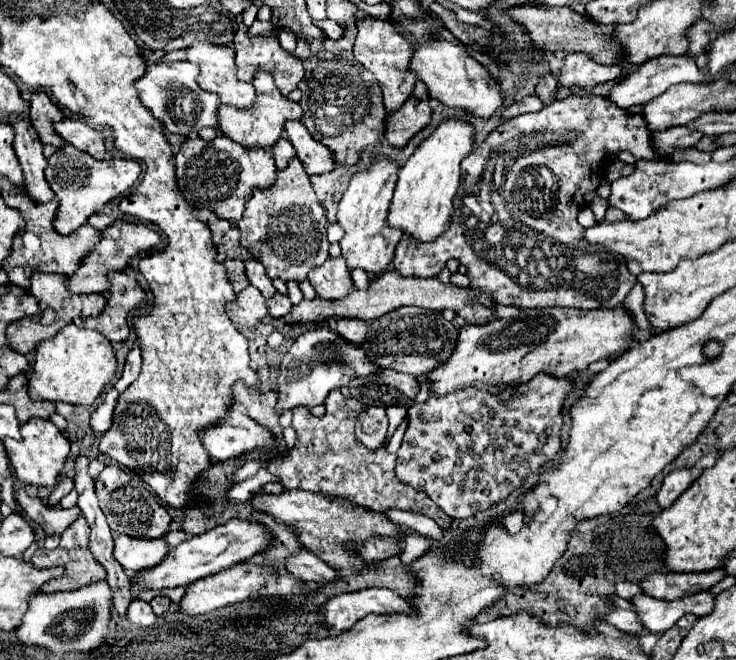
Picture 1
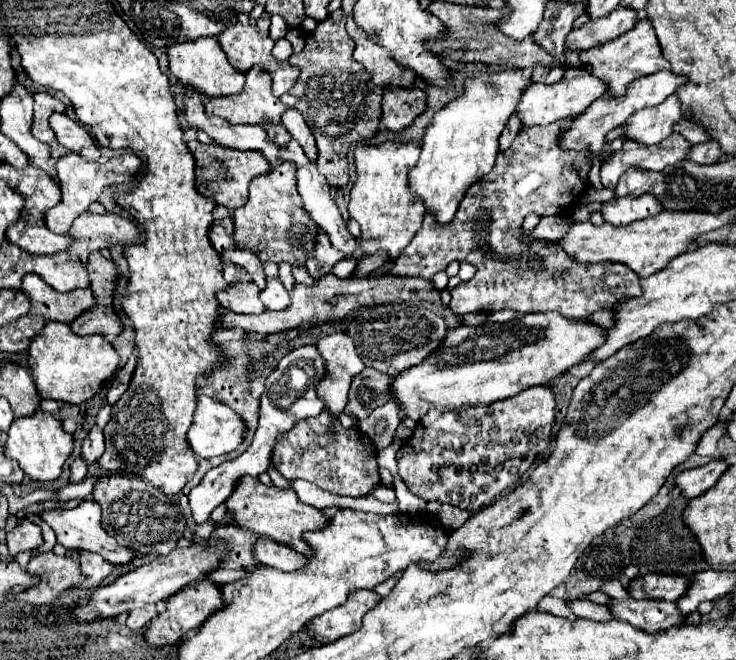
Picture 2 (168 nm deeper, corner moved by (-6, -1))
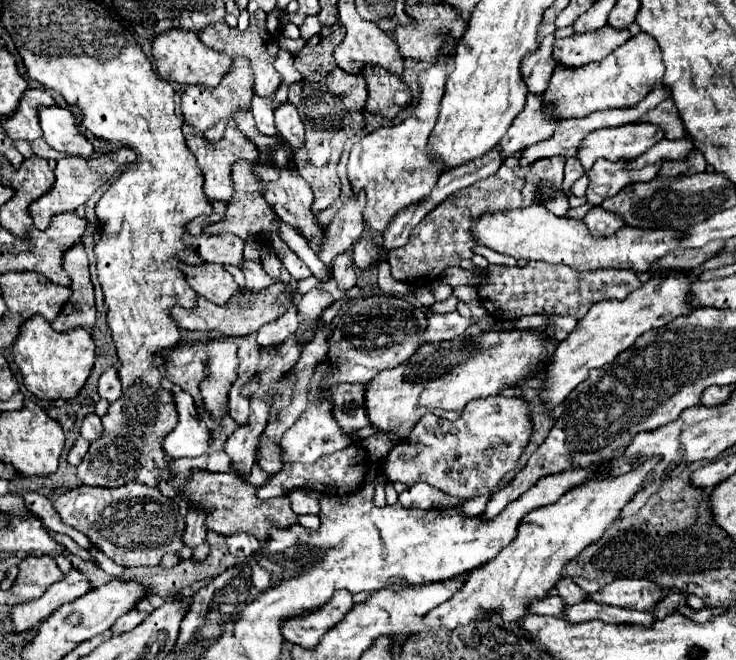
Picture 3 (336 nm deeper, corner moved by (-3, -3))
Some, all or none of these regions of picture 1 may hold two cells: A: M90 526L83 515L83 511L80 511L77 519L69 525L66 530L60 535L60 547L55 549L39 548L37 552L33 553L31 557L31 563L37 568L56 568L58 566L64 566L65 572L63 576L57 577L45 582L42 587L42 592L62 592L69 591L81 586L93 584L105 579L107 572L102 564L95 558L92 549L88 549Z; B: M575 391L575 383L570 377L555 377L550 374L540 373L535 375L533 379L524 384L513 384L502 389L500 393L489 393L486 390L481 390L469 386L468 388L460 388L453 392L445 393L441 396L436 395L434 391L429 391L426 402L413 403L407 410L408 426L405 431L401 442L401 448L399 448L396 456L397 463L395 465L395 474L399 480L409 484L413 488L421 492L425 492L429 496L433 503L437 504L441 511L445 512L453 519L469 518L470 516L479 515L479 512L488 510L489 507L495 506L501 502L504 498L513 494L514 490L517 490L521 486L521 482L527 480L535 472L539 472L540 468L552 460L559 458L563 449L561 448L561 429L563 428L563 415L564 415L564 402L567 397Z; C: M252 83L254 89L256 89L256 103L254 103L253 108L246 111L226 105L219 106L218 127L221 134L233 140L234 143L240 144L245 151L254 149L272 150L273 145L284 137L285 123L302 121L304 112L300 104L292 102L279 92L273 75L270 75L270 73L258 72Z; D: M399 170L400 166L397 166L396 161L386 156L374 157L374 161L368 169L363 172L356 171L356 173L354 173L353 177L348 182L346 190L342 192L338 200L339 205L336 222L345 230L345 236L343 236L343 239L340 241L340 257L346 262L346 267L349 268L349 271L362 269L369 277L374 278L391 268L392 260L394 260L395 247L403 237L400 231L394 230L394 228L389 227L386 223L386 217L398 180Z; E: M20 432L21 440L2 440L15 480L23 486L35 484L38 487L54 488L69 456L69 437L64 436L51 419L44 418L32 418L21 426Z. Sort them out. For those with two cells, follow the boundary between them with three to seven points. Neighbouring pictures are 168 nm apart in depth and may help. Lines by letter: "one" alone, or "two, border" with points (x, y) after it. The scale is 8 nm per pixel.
A: two, border (59, 547), (73, 547), (87, 548)
B: one
C: one
D: one
E: one

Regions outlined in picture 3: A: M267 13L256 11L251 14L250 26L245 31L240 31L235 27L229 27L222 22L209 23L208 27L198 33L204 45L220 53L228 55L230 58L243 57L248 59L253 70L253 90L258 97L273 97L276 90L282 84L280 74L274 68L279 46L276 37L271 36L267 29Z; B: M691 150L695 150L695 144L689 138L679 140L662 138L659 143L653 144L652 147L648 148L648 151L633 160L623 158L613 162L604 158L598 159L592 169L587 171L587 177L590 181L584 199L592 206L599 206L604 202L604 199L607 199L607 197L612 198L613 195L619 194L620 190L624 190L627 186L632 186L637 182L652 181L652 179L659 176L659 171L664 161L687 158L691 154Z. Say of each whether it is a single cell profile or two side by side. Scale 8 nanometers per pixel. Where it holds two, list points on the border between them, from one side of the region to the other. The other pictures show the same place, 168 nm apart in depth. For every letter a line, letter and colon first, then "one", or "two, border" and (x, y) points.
A: one
B: two, border (631, 161), (625, 166), (629, 169), (639, 169), (645, 165), (662, 162)

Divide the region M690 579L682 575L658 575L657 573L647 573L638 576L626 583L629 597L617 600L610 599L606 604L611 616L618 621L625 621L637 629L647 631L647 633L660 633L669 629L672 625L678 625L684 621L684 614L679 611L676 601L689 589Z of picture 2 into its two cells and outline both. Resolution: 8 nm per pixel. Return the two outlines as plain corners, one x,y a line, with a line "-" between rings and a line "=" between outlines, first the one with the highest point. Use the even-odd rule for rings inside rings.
647,573
626,583
632,599
676,602
689,589
690,579
682,575
=
631,596
622,600
610,599
606,607
615,620
625,621
647,633
660,633
683,622
685,617
676,602
636,600

